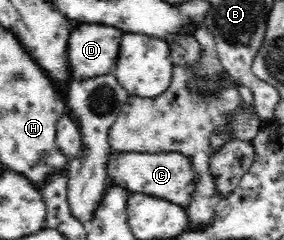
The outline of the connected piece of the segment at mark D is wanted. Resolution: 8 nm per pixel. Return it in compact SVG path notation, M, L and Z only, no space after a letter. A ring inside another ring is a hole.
M77 24L67 41L70 81L113 74L123 33L109 24Z

